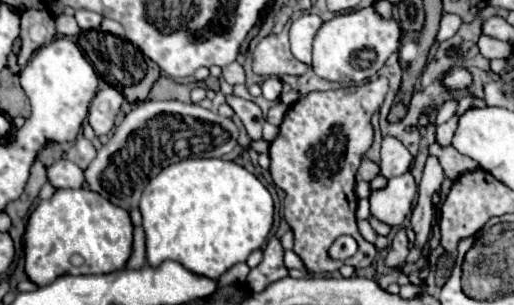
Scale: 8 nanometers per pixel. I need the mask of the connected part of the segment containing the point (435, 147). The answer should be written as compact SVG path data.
M433 143L429 147L429 153L435 155L439 161L441 161L441 167L445 171L445 175L449 179L457 179L459 175L467 173L467 171L475 171L479 165L475 161L471 161L469 157L461 155L453 145L439 145L439 143Z

